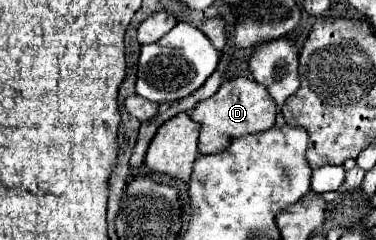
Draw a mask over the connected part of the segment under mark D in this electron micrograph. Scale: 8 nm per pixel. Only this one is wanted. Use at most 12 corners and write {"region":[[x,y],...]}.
{"region":[[228,79],[190,117],[198,153],[266,131],[278,113],[264,85]]}

